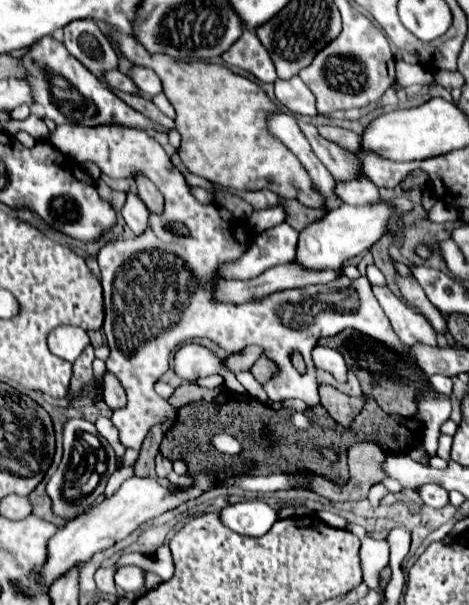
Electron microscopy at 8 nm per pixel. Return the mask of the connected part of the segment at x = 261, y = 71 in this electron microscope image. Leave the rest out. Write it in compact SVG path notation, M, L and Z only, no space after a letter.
M244 31L240 39L222 55L226 65L240 67L248 73L252 73L262 83L274 83L276 81L276 69L272 63L272 57L260 43L254 31Z

